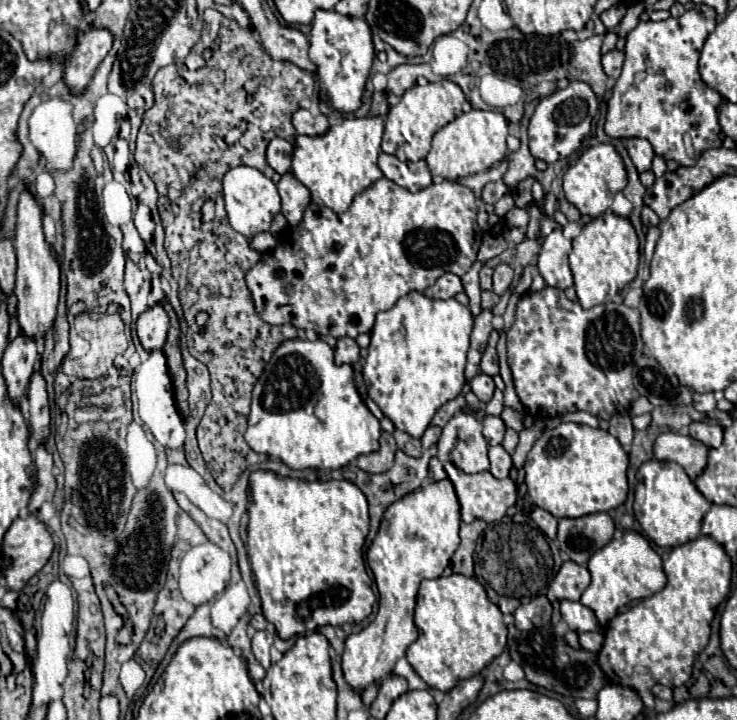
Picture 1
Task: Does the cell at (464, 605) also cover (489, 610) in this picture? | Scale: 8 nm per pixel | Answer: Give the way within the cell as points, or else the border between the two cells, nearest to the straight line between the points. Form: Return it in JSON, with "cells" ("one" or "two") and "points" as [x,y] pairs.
{"cells":"one","points":[[477,608]]}

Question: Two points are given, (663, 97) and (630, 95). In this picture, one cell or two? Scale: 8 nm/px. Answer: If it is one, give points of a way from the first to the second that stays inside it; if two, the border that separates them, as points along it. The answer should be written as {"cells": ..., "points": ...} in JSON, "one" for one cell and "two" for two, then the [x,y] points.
{"cells":"one","points":[[646,93]]}

